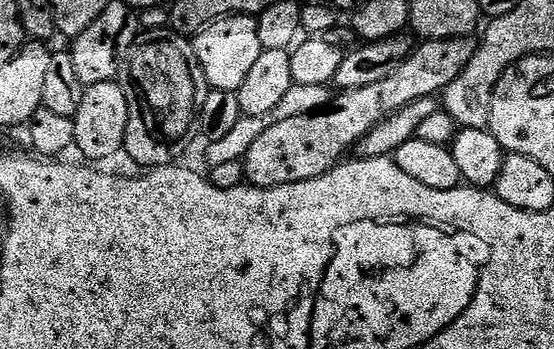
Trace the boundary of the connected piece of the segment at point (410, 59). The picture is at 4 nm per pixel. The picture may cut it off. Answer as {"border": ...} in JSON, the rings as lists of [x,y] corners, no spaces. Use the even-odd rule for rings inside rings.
{"border":[[[472,36],[442,38],[441,40],[421,39],[419,43],[417,48],[415,45],[409,51],[402,66],[398,66],[398,70],[394,70],[394,74],[390,74],[390,78],[382,78],[382,82],[370,82],[370,86],[341,91],[331,103],[318,109],[317,112],[289,118],[259,135],[242,159],[245,181],[253,188],[273,188],[294,182],[306,182],[310,178],[318,178],[322,174],[326,174],[355,149],[356,143],[361,138],[370,134],[370,130],[374,130],[380,122],[388,120],[398,110],[402,110],[402,106],[410,106],[427,96],[439,97],[444,88],[450,86],[450,82],[454,82],[454,78],[458,78],[458,74],[462,74],[462,70],[466,70],[466,66],[470,66],[470,58],[474,58],[477,45],[477,41]]]}

